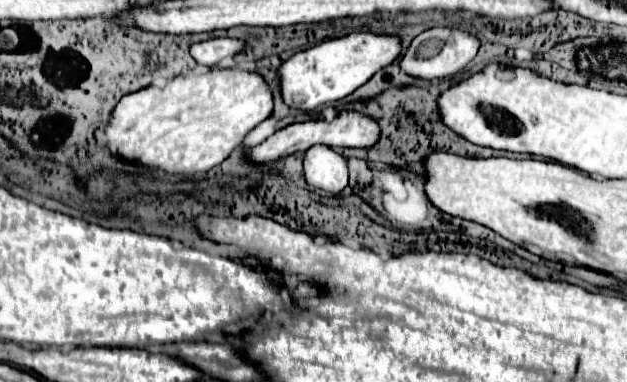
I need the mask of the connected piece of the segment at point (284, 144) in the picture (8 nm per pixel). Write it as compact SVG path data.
M342 110L332 122L326 120L308 120L300 124L290 124L278 132L274 132L270 138L266 138L258 146L246 148L246 156L252 162L266 162L266 160L278 160L284 156L290 156L294 152L304 152L314 144L326 144L334 148L370 148L372 142L378 140L378 124L374 118L356 112L356 110Z

